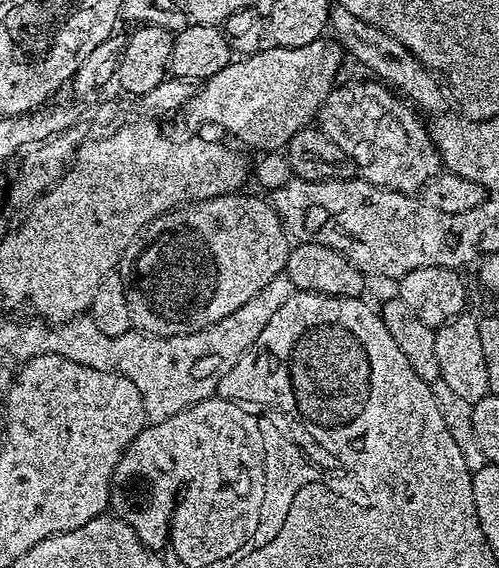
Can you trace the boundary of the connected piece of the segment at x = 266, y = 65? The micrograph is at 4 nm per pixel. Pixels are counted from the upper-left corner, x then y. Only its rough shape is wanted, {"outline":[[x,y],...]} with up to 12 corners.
{"outline":[[266,48],[203,81],[190,109],[246,147],[317,119],[342,49]]}

